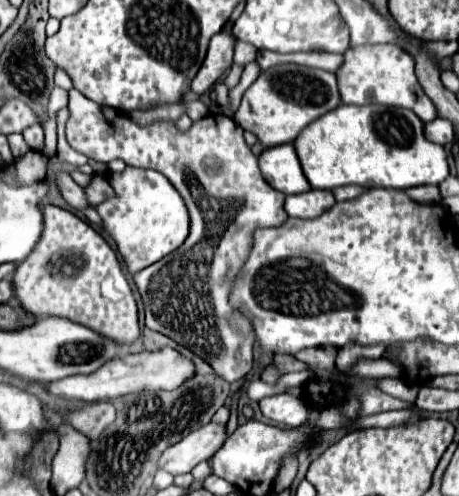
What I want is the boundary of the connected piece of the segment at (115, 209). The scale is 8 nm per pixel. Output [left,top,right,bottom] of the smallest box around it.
[96,167,190,273]

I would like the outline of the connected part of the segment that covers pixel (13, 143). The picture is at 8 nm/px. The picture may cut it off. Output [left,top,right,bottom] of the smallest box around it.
[8,133,32,157]

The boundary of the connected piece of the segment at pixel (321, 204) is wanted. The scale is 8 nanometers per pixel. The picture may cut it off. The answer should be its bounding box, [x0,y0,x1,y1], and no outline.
[284,189,336,219]

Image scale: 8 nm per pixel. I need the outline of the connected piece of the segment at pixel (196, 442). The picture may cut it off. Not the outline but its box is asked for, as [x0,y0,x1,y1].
[158,423,226,475]

